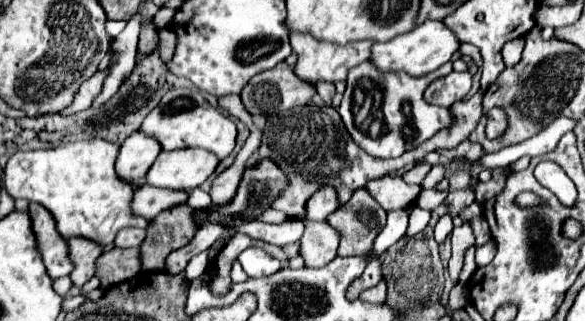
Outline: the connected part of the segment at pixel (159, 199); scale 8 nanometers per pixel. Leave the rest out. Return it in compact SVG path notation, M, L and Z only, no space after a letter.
M143 183L143 185L135 187L135 191L133 191L131 211L133 211L133 215L151 221L155 215L159 215L159 211L173 207L175 203L185 203L185 201L187 201L187 193L167 191L167 189L159 189L159 187L151 187L151 185Z

